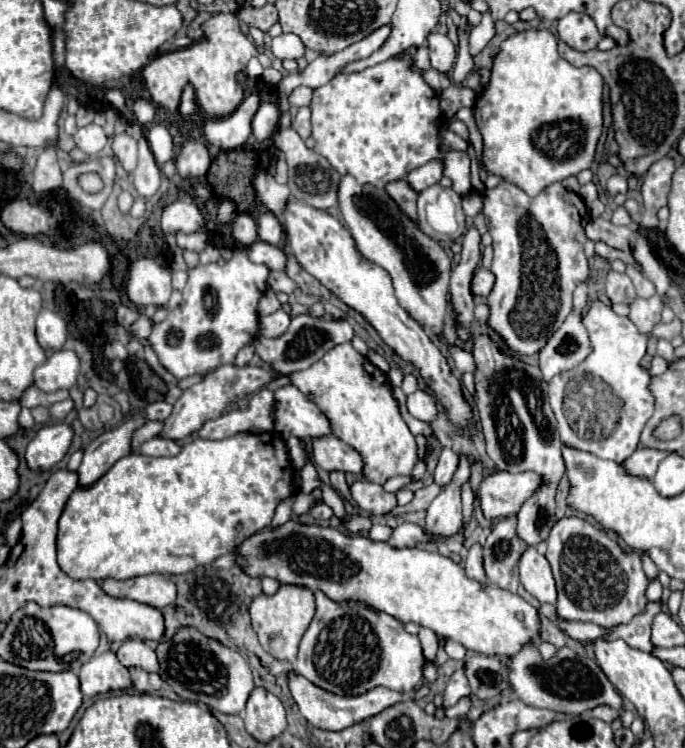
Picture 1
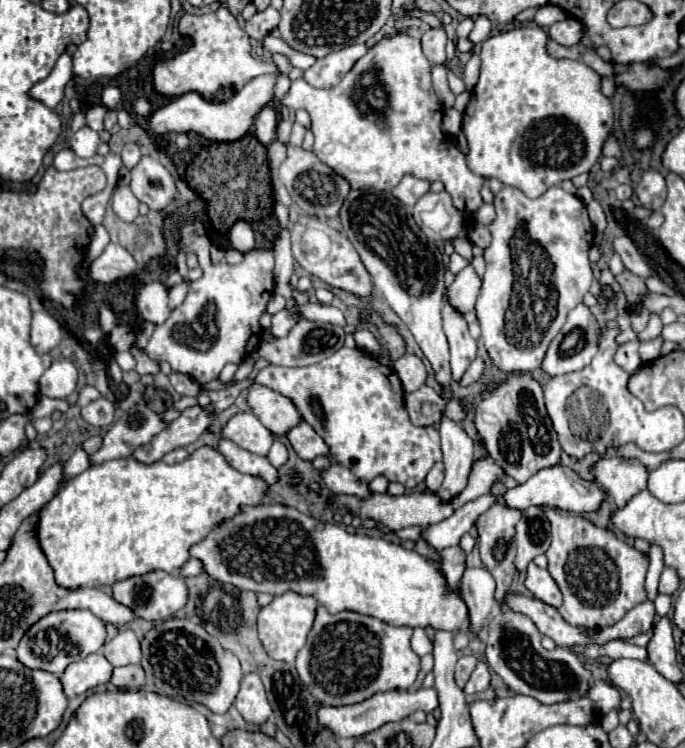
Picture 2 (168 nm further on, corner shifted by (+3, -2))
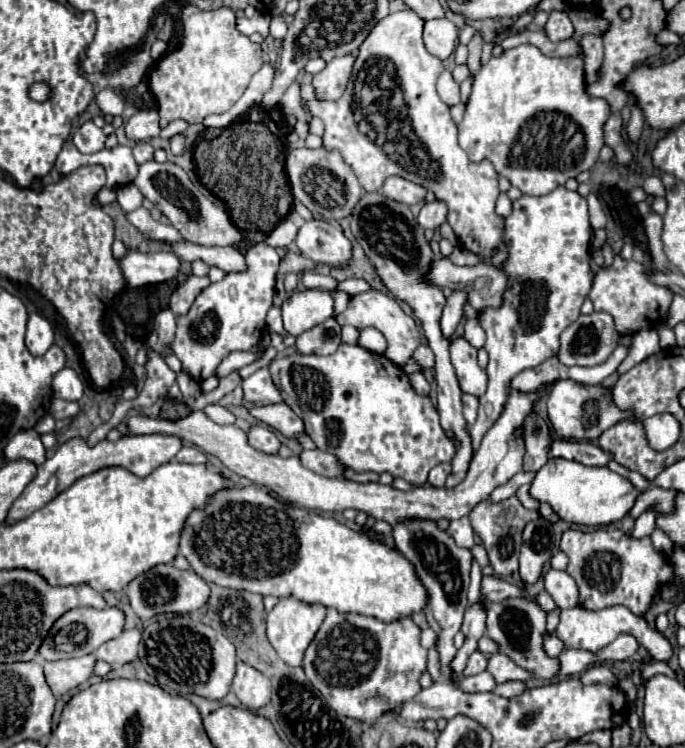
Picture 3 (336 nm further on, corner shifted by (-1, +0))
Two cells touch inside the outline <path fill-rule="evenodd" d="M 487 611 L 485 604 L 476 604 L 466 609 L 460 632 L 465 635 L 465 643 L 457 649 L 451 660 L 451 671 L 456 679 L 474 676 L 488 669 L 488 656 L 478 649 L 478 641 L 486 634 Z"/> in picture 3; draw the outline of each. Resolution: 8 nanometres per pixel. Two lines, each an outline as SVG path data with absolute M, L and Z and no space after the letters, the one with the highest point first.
M476 604L466 609L460 632L465 635L465 643L457 649L455 658L451 660L451 671L456 679L462 678L462 672L467 664L467 659L478 650L478 641L486 634L487 611L485 604Z
M476 650L467 659L467 664L463 669L462 677L474 676L488 669L488 656Z

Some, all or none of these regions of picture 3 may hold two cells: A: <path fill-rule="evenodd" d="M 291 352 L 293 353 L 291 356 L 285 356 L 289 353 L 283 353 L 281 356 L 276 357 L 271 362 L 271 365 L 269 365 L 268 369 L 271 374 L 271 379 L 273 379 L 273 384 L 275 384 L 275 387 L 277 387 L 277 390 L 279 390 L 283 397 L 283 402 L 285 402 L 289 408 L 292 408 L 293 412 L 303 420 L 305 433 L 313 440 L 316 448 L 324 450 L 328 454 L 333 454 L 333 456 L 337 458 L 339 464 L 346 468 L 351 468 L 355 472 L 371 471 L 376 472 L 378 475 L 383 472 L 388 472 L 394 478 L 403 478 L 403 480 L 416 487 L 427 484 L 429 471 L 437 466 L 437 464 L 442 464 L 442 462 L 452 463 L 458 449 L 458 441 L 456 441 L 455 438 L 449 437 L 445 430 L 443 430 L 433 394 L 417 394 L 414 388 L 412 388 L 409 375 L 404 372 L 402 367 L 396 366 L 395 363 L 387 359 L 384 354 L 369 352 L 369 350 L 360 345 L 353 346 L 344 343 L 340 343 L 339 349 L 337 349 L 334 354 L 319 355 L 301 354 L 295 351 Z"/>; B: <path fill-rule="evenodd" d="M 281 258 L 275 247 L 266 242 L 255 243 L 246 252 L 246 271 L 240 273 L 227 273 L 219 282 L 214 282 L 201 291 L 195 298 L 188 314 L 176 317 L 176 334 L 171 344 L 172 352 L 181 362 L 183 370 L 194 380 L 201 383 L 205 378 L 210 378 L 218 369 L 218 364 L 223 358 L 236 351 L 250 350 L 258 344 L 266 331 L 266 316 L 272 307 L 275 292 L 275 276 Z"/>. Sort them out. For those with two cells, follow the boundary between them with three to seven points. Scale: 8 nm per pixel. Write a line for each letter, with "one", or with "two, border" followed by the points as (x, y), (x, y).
A: one
B: one

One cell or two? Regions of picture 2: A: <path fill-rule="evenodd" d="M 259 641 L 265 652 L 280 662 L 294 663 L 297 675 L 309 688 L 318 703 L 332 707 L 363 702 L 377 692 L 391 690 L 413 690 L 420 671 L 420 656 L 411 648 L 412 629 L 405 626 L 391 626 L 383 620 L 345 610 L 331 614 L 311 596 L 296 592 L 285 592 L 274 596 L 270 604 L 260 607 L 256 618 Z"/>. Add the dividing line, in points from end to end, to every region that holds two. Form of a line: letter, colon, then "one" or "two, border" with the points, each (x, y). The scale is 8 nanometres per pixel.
A: two, border (318, 605), (315, 608), (315, 615), (305, 638), (305, 643), (296, 653), (294, 662)

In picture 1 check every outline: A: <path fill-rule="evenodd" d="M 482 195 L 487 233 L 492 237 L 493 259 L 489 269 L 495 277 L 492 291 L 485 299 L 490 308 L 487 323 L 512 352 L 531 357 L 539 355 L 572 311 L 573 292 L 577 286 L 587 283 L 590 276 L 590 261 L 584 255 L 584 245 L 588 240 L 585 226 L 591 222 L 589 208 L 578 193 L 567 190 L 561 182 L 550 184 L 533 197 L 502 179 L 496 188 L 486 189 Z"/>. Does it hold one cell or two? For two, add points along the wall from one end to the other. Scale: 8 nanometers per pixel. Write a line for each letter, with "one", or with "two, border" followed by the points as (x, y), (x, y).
A: one

